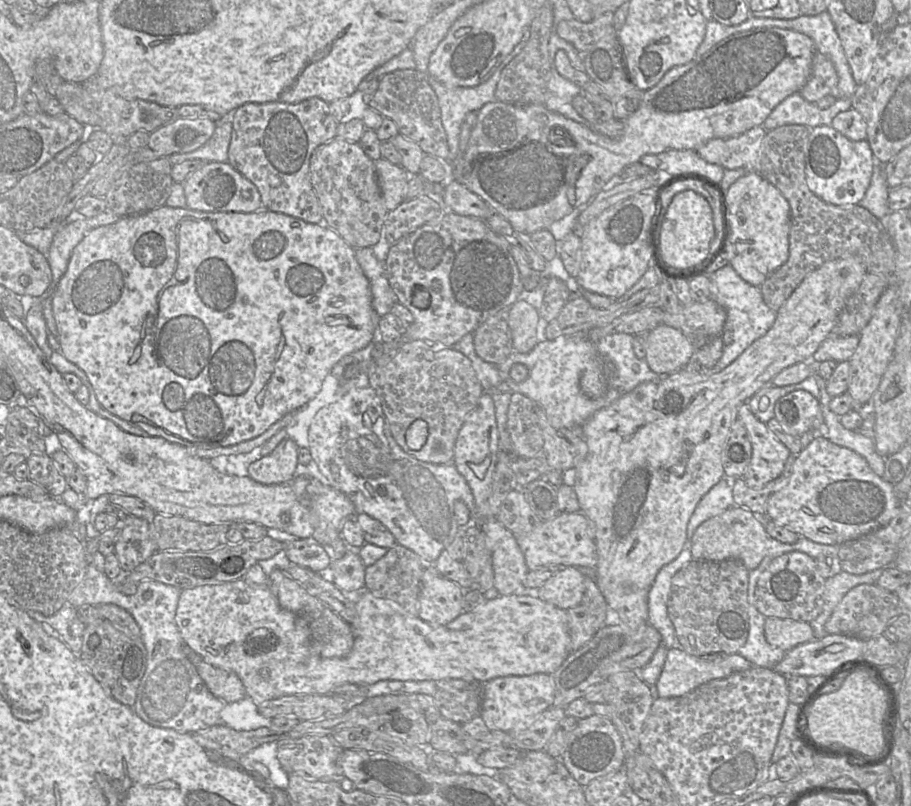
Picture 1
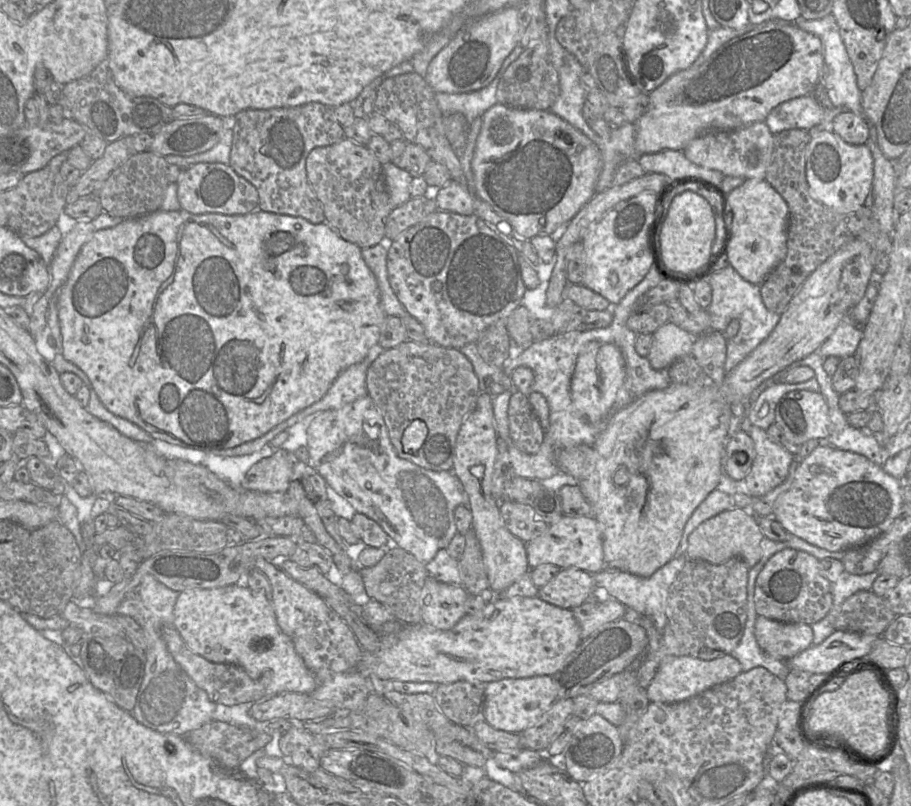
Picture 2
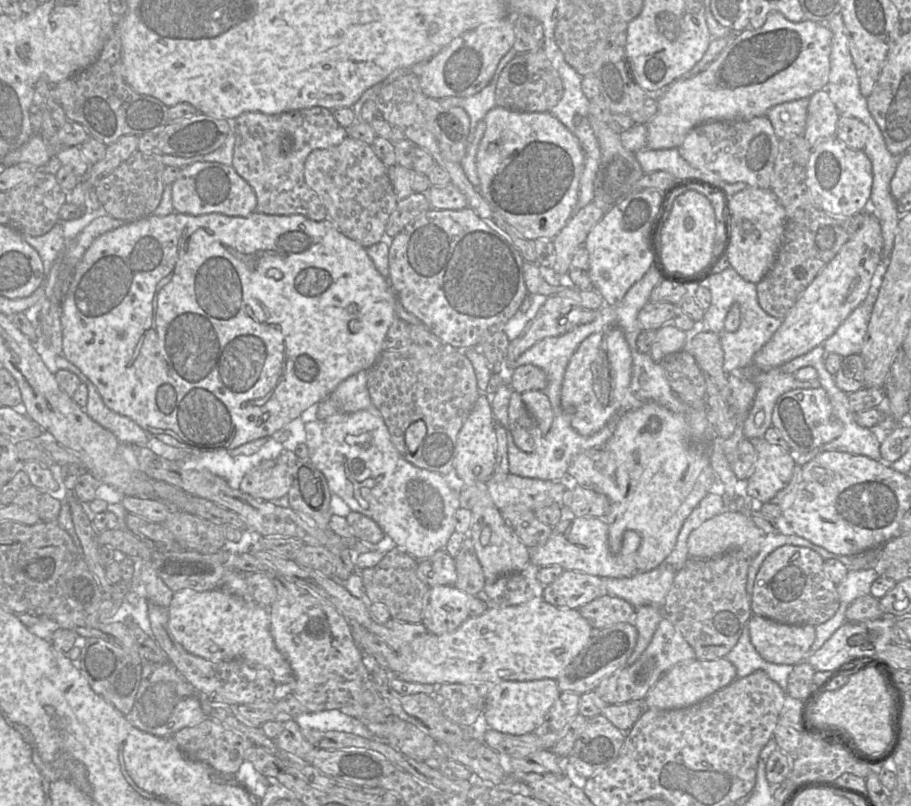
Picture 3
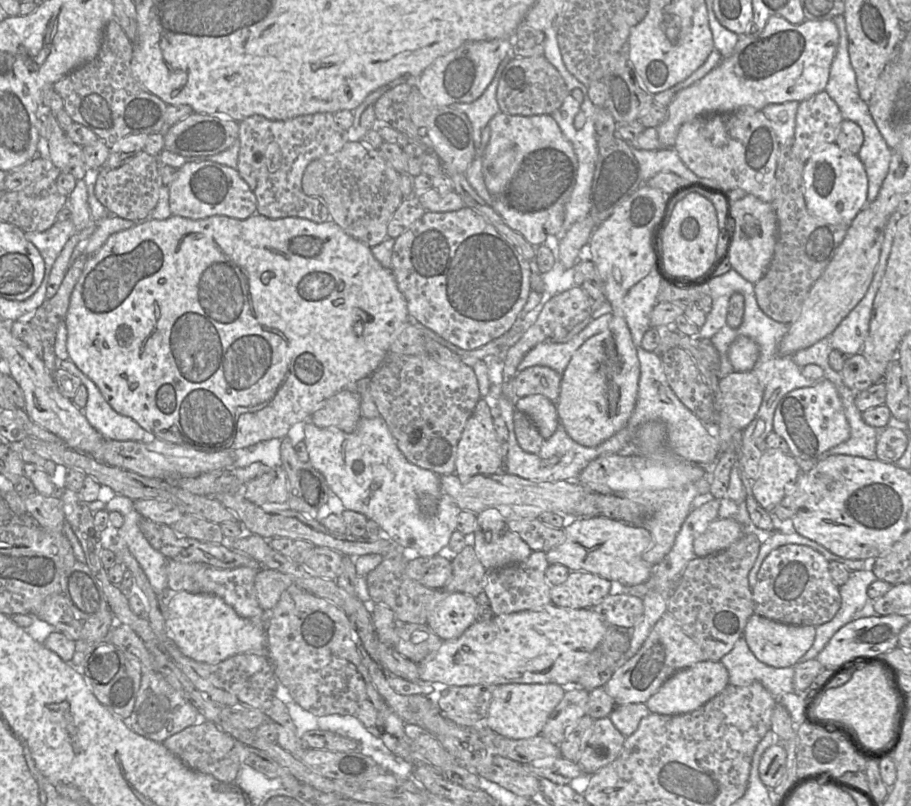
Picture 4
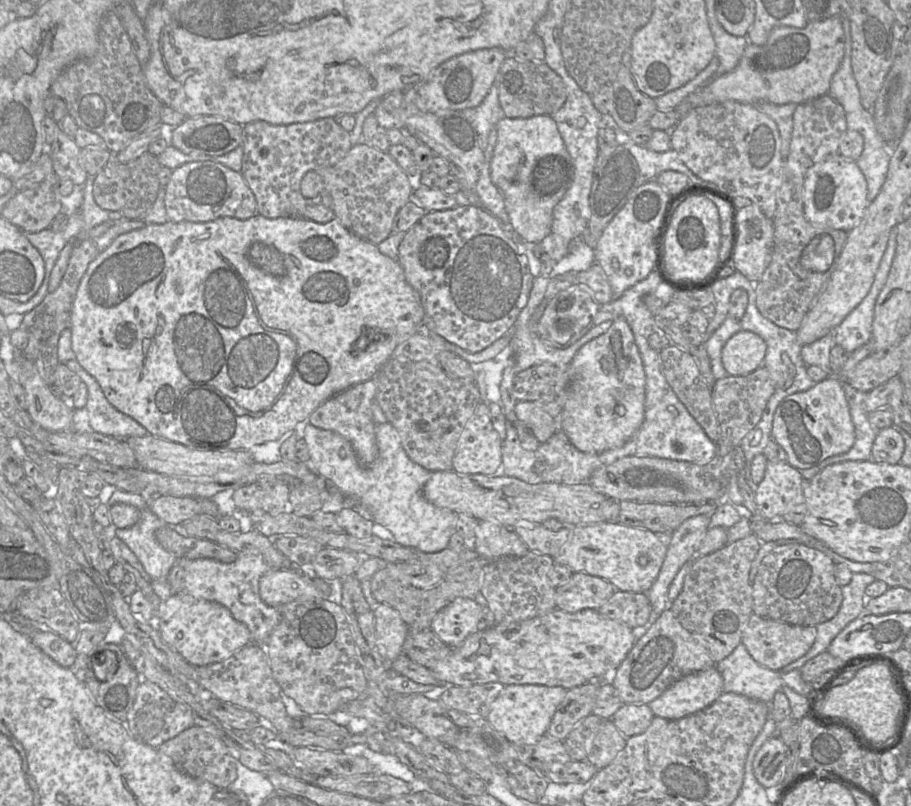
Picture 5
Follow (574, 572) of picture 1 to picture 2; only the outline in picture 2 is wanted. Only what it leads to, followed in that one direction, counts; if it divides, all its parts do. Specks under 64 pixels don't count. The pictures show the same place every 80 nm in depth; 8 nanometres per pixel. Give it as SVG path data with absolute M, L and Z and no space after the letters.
M577 568L561 569L538 592L541 600L563 609L578 607L595 595L600 593L593 575Z

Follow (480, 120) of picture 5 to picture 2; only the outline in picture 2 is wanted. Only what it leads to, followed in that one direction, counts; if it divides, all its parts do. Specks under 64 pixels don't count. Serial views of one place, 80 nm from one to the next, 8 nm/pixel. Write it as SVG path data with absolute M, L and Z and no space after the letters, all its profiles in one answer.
M500 69L495 78L485 87L466 93L435 92L435 100L443 116L462 113L468 123L468 129L476 117L481 117L485 111L497 102L496 90L503 76Z

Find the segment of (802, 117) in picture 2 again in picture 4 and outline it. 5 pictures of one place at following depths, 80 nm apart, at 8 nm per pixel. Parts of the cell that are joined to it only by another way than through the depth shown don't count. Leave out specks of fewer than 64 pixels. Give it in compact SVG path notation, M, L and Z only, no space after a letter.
M789 101L781 104L769 104L761 110L771 121L781 146L792 146L793 144L798 106L799 102Z

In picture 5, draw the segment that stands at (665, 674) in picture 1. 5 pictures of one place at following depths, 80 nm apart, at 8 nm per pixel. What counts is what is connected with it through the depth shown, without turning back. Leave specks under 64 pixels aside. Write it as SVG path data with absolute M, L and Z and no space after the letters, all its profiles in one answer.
M715 666L687 674L648 705L654 716L677 720L714 703L723 693L723 678Z

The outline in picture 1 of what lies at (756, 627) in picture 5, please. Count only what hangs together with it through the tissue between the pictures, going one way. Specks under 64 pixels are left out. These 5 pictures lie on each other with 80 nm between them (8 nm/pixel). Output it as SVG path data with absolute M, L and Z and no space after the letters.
M767 617L764 634L772 646L788 652L794 647L815 640L810 624L793 619Z

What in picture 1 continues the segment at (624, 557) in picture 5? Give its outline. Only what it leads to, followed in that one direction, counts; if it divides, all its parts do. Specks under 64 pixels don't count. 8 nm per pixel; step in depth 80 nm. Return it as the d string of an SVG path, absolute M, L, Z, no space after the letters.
M582 512L560 513L551 520L542 521L531 532L516 535L516 540L529 570L541 566L595 568L598 562L593 528Z

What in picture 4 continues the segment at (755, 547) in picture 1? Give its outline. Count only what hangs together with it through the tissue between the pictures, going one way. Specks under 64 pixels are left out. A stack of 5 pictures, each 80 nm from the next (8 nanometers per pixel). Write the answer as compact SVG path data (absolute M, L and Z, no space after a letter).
M717 518L694 540L694 554L696 557L706 557L721 552L743 535L740 524L734 518Z

